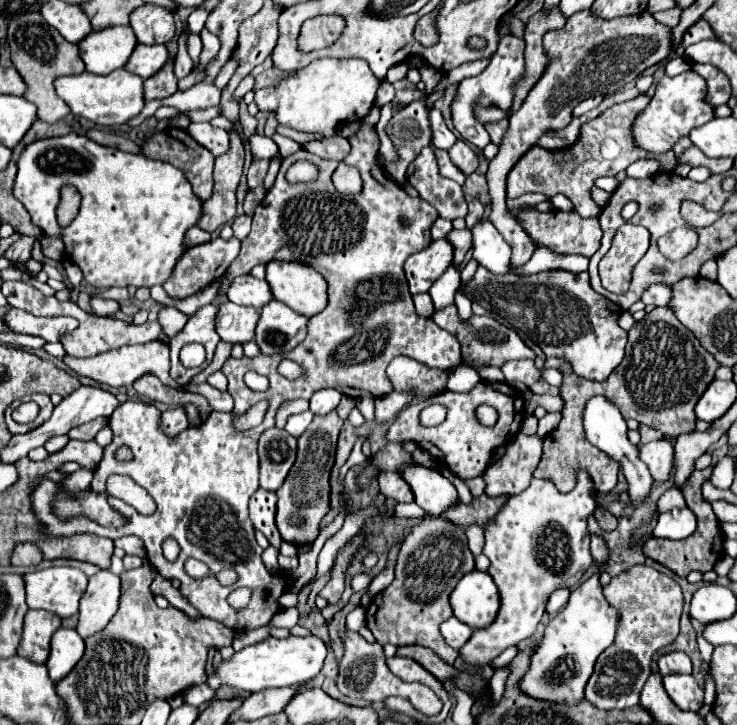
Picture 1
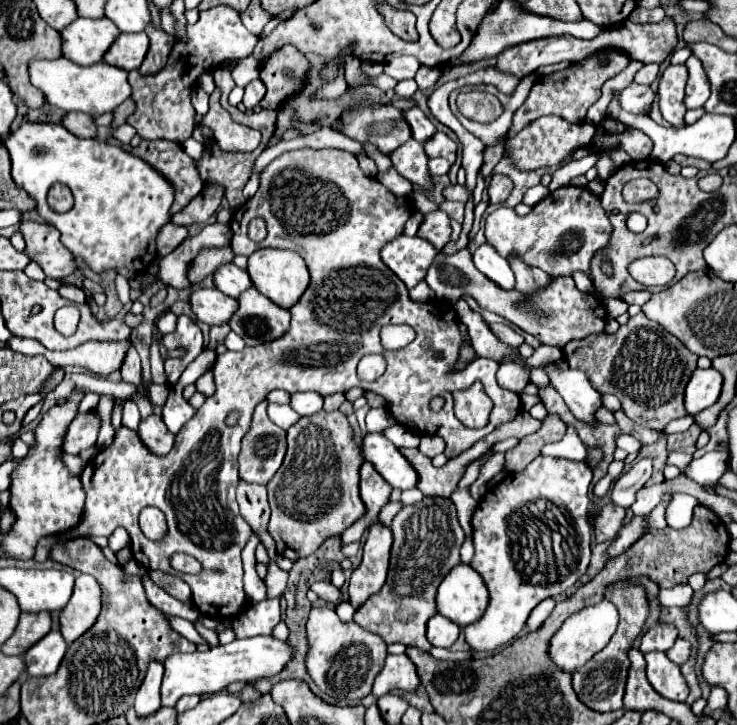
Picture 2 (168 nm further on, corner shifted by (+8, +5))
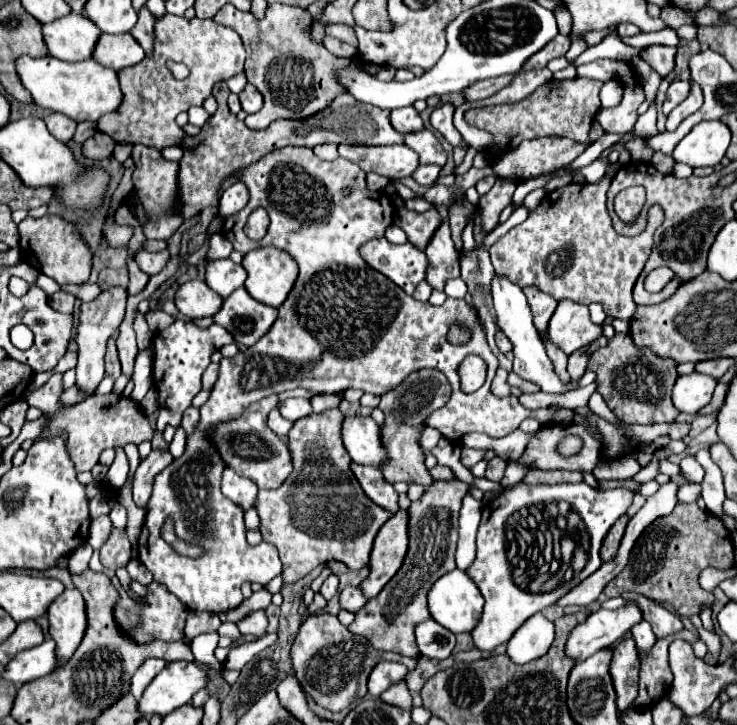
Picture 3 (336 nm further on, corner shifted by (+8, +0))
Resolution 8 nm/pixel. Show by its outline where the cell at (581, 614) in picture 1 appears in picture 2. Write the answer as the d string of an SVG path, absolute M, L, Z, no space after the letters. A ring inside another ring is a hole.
M602 600L594 606L588 606L576 614L572 614L562 626L560 630L552 636L548 654L552 658L552 662L556 662L556 666L560 666L566 672L574 672L578 666L586 664L596 652L600 652L612 638L612 634L616 632L618 626L618 610L610 600Z

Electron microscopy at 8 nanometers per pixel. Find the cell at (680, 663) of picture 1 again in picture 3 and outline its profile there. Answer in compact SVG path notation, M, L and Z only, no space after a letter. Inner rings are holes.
M624 593L622 597L628 597L628 599L636 599L640 603L640 609L644 613L644 619L652 625L652 631L658 639L664 639L664 635L674 635L678 631L684 629L680 617L676 613L672 613L670 609L642 597L642 595L634 595L634 593Z

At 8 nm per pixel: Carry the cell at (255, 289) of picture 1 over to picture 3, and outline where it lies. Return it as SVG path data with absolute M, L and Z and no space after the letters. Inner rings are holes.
M214 259L206 265L206 283L220 297L228 297L232 291L244 287L246 271L242 265L232 263L232 259Z

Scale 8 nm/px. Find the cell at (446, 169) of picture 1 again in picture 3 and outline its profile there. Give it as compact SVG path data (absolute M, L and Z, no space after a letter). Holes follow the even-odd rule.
M420 165L420 167L414 171L412 177L414 177L416 183L430 187L430 185L434 185L434 181L438 179L440 169L442 169L442 167L438 167L438 165Z

